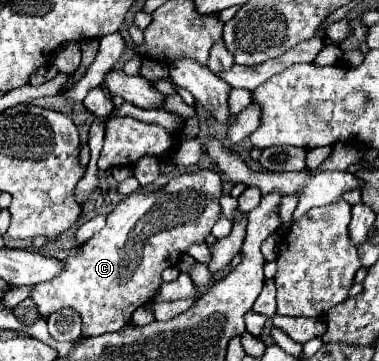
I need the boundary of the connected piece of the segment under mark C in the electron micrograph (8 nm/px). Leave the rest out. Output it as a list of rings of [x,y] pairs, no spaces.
[[[200,168],[178,174],[156,192],[134,192],[126,196],[108,216],[106,226],[96,232],[78,256],[66,258],[66,268],[52,282],[32,290],[32,300],[42,316],[60,308],[74,308],[84,322],[84,336],[100,336],[122,330],[136,308],[154,298],[162,284],[162,272],[176,266],[192,244],[202,244],[220,218],[222,178],[218,172]]]

